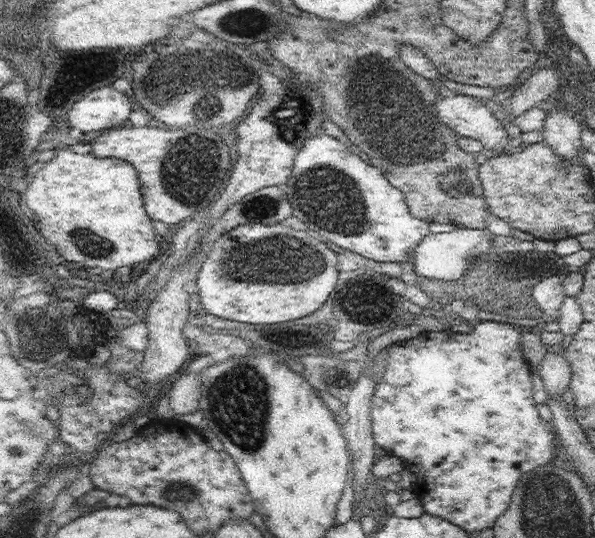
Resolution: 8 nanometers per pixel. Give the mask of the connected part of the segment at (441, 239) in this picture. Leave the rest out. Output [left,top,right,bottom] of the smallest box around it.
[414,227,493,281]

